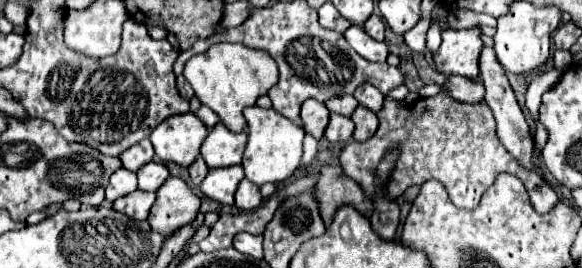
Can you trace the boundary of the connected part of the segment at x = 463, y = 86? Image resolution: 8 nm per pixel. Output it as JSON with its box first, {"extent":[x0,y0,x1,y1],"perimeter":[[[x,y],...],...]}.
{"extent":[419,77,485,103],"perimeter":[[[447,77],[447,81],[443,85],[425,85],[419,95],[425,97],[435,97],[439,93],[449,95],[451,99],[459,101],[459,103],[483,103],[485,101],[485,87],[483,83],[469,83],[469,79],[465,77]]]}

